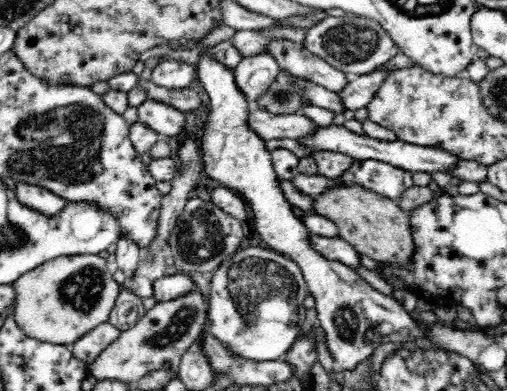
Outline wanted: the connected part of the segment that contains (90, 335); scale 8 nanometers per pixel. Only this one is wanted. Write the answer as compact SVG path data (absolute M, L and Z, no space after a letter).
M109 321L103 322L71 345L72 355L86 364L92 363L98 358L98 354L102 354L108 346L116 342L120 333Z

